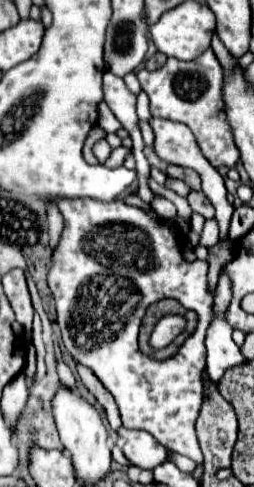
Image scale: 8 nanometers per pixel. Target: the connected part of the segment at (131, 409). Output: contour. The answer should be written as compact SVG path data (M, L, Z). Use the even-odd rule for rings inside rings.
M60 199L60 213L64 215L64 231L60 243L52 253L52 267L48 271L48 287L56 301L58 325L62 331L62 341L76 363L92 369L92 373L102 381L102 385L112 393L120 409L122 425L126 429L144 429L156 441L168 449L202 463L202 451L198 447L194 419L198 417L198 405L202 405L202 381L200 371L206 367L206 347L204 335L210 325L212 293L206 289L206 261L188 263L182 257L182 233L168 219L154 219L140 207L126 205L124 201L96 201L96 199ZM162 299L176 299L182 307L198 313L196 331L184 341L178 353L166 361L156 361L146 357L136 347L136 331L144 319L146 309Z

